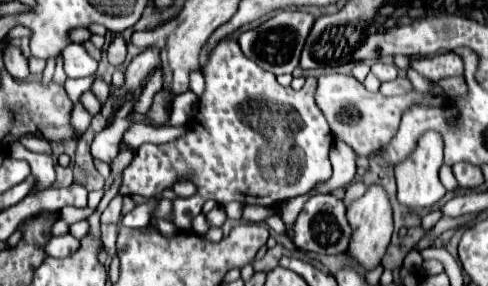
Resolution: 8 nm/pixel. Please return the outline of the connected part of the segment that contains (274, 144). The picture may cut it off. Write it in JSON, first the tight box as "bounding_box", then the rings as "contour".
{"bounding_box":[122,39,334,231],"contour":[[[234,39],[218,43],[202,73],[206,77],[206,91],[200,97],[198,115],[188,125],[188,133],[166,145],[140,145],[132,163],[124,169],[122,195],[156,197],[166,187],[172,187],[176,177],[192,175],[198,193],[172,201],[172,223],[180,231],[188,231],[192,217],[202,211],[208,199],[220,205],[240,201],[244,205],[270,207],[304,195],[316,183],[330,179],[328,151],[334,139],[324,113],[320,113],[314,101],[316,77],[308,77],[300,91],[282,87],[270,71],[250,61]]]}

